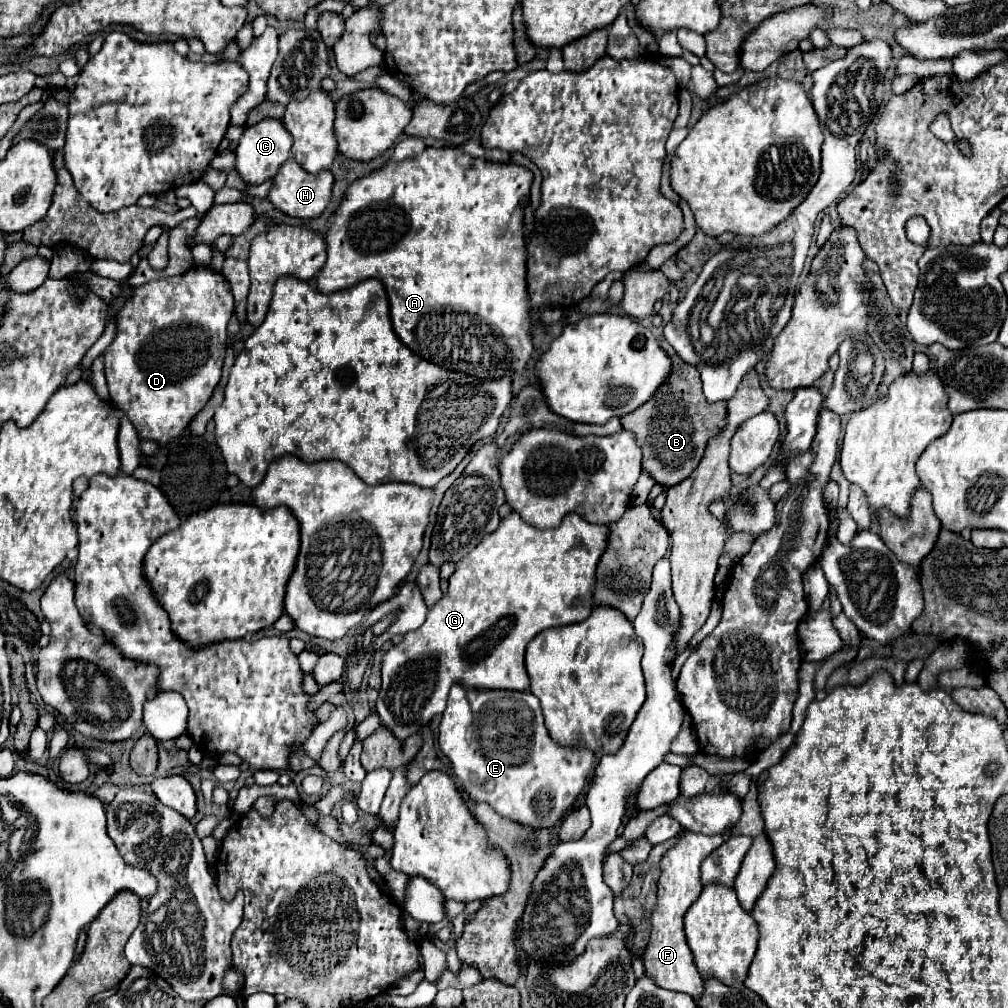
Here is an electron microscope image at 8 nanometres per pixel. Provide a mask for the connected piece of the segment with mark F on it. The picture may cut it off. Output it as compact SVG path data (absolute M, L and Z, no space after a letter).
M685 831L679 845L675 845L671 851L665 853L661 859L661 877L659 877L659 891L657 891L657 909L651 917L651 939L643 951L643 967L645 975L655 981L661 989L671 989L679 993L691 995L695 1001L701 999L705 987L703 979L693 963L691 949L685 941L683 933L683 915L691 907L691 903L701 893L701 861L711 855L719 845L723 843L723 837L709 837L709 835L697 835L691 831Z

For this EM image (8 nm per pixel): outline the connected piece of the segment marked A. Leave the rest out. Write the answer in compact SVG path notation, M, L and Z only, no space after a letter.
M427 147L423 153L419 153L413 159L405 159L399 163L389 163L383 169L377 169L369 173L367 177L357 179L349 185L347 197L339 207L339 215L335 213L335 223L327 231L327 263L315 277L315 287L321 293L335 293L345 287L353 287L369 277L379 279L389 297L391 305L391 323L399 339L419 357L451 369L461 371L465 375L481 377L481 379L499 379L503 375L515 375L523 373L527 361L533 353L533 341L531 341L531 325L533 315L529 307L529 293L527 293L527 241L523 231L523 211L529 205L529 187L533 183L533 173L527 167L515 165L515 163L491 163L479 157L471 157L463 153L459 147Z

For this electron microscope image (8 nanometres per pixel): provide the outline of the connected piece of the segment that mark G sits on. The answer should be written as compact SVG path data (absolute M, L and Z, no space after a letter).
M511 511L507 517L501 519L499 527L485 535L479 545L469 551L461 561L457 561L455 565L455 573L449 577L449 591L447 595L427 613L425 623L417 629L417 631L409 631L403 641L399 645L393 645L385 657L383 657L383 667L381 667L381 675L383 675L383 685L377 697L377 713L383 721L385 727L389 727L391 731L395 731L397 739L405 739L413 733L417 733L417 729L425 723L429 723L433 719L433 715L443 713L445 705L447 705L447 697L449 697L449 689L453 683L463 683L467 687L475 687L475 689L513 689L513 691L527 691L529 689L529 677L525 671L525 647L527 643L539 635L545 629L551 627L563 627L563 625L571 625L571 623L579 623L585 621L591 615L593 609L593 587L595 587L595 573L597 573L597 565L605 553L609 545L609 527L607 525L595 525L589 523L585 519L581 519L577 513L569 513L563 517L561 525L555 529L537 529L525 521L521 521L519 513Z

